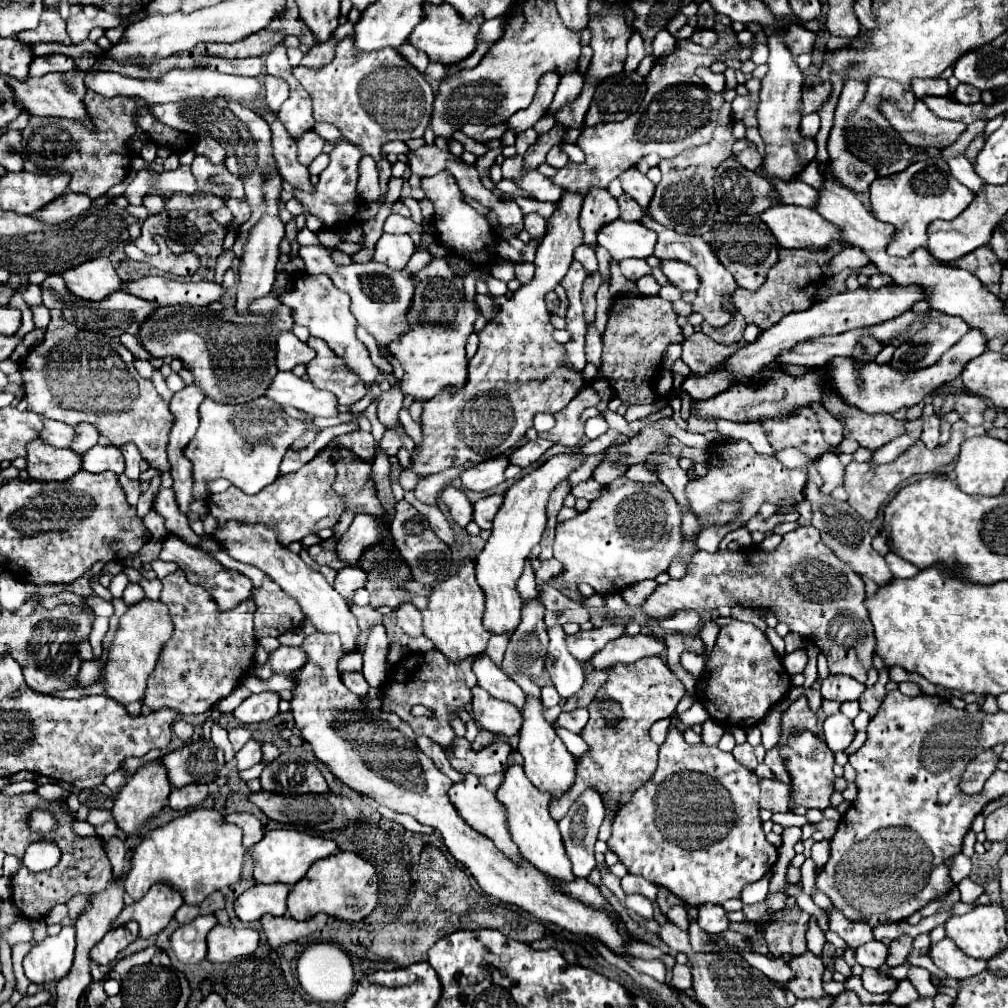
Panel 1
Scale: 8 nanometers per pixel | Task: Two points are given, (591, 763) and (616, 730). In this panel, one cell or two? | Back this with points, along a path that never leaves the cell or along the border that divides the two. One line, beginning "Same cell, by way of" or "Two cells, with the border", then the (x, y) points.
Same cell, by way of (602, 778), (612, 750)

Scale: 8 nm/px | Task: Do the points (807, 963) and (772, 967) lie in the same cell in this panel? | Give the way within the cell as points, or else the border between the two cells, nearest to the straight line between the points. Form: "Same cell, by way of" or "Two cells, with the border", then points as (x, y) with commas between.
Two cells, with the border (777, 983), (786, 983), (789, 982), (791, 979), (795, 978), (795, 973), (793, 973), (792, 967), (789, 965), (789, 962)

